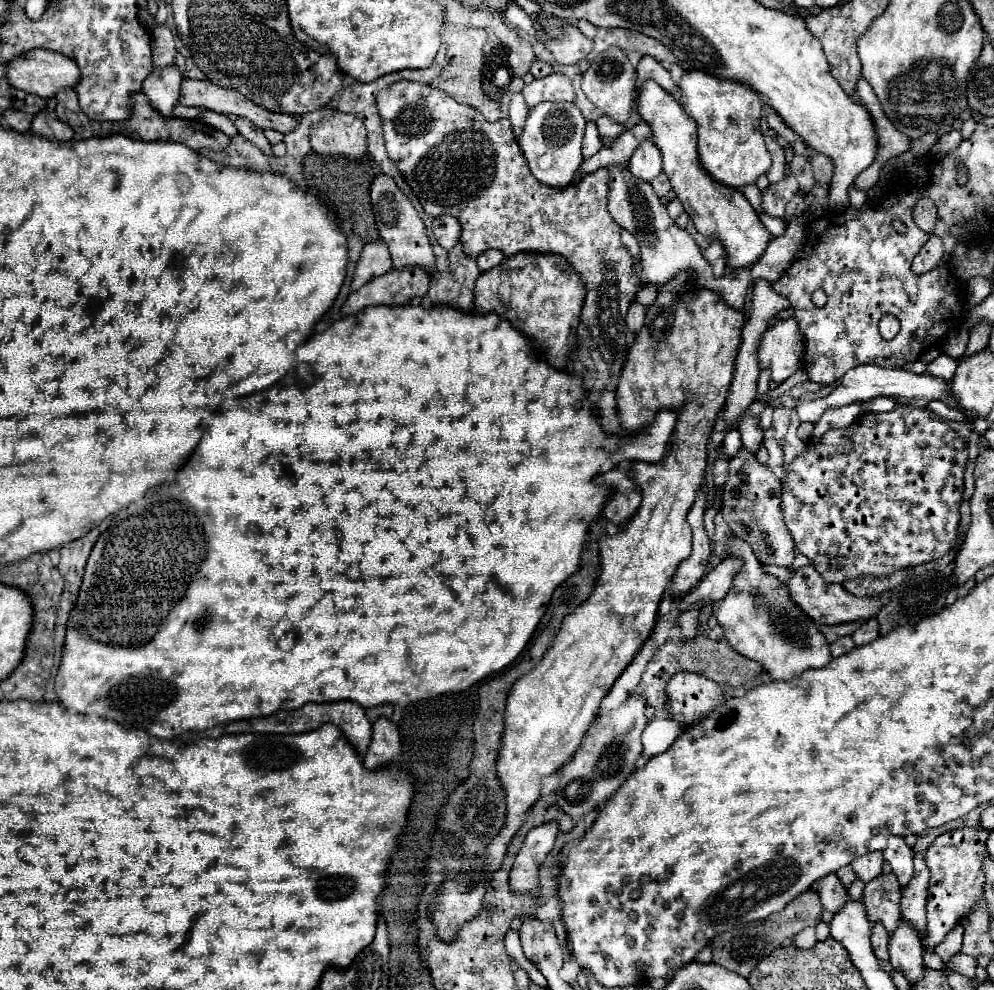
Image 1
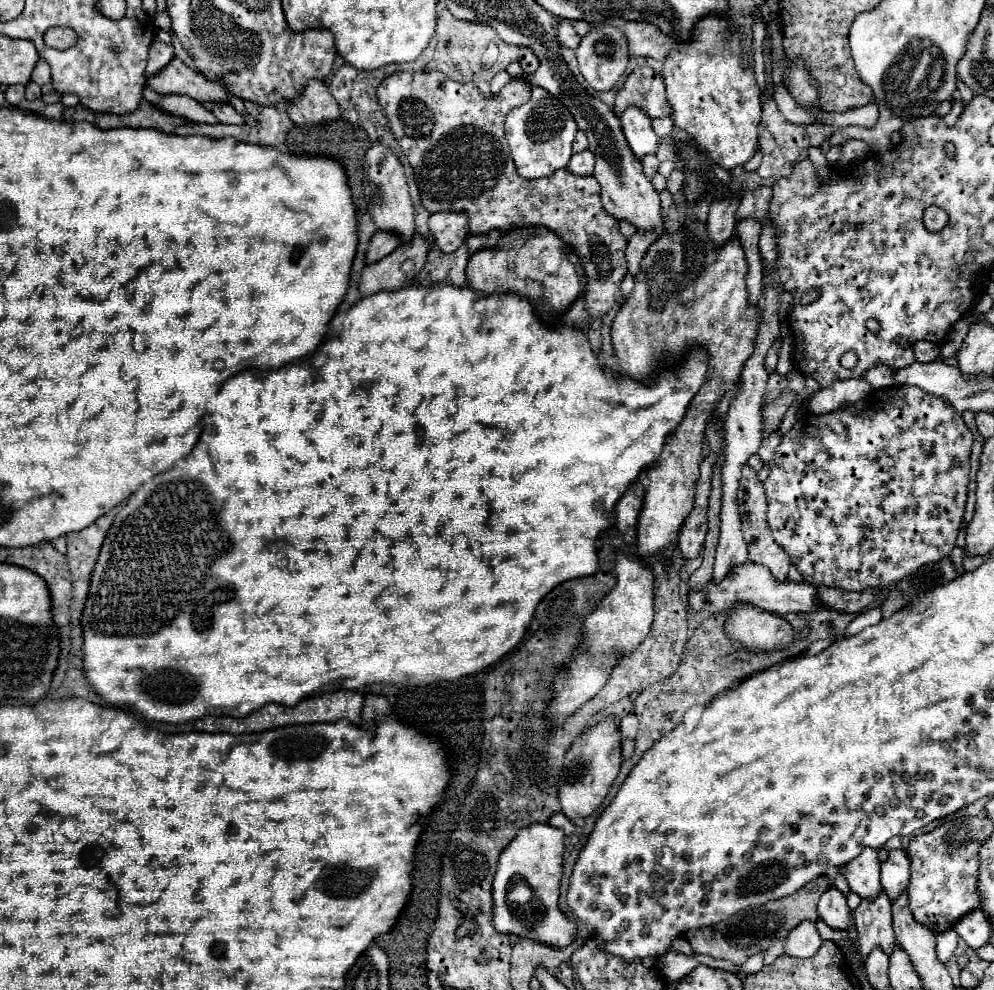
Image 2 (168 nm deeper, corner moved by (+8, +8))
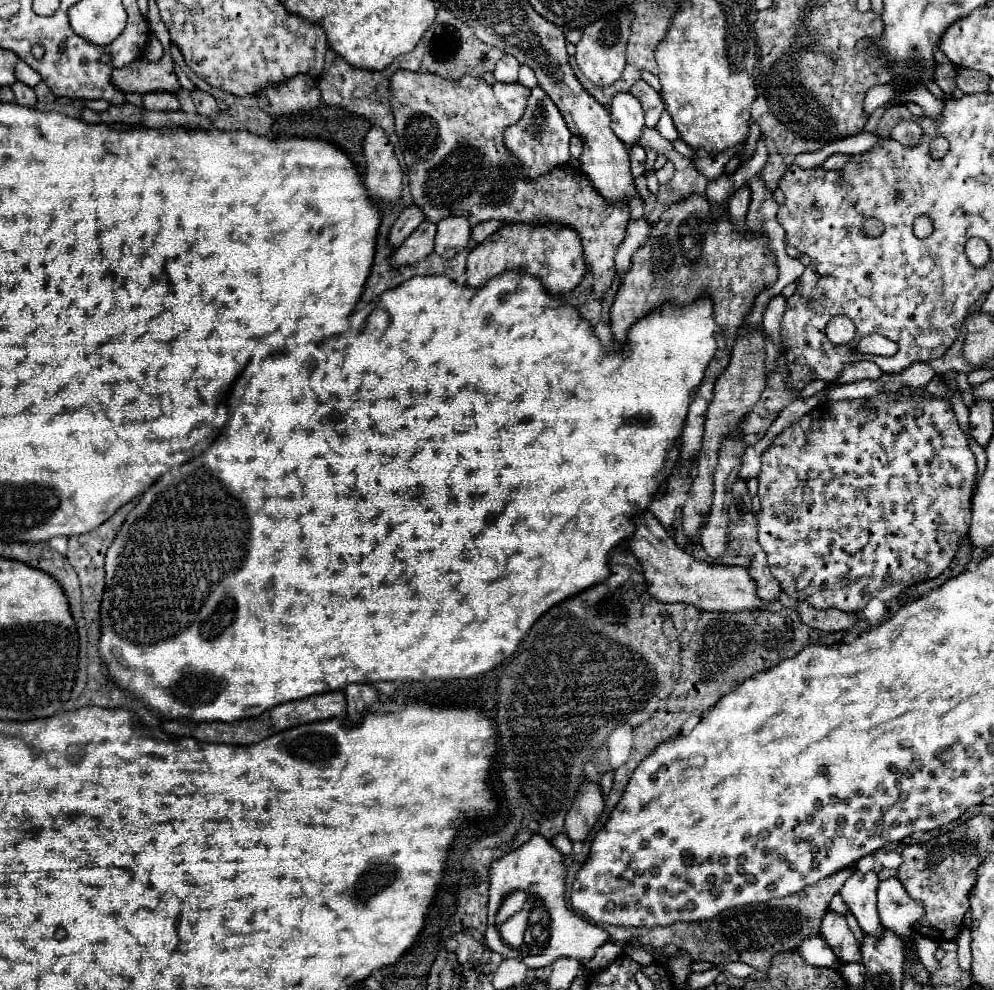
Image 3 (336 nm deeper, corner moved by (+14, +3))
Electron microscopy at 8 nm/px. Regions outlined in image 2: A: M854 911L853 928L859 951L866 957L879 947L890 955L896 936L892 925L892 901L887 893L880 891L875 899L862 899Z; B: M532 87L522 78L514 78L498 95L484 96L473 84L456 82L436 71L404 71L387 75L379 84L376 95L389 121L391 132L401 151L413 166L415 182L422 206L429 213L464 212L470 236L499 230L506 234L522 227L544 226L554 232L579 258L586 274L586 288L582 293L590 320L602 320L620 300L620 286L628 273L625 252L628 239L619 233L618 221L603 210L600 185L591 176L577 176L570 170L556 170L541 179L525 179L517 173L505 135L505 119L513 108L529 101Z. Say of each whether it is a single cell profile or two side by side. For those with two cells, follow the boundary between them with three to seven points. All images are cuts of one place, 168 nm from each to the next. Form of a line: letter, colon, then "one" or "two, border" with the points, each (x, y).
A: one
B: one

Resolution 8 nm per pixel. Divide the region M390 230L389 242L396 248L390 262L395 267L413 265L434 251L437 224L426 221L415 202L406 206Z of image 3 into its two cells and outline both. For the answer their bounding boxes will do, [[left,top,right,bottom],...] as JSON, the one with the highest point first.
[[388,202,425,248],[391,220,437,267]]

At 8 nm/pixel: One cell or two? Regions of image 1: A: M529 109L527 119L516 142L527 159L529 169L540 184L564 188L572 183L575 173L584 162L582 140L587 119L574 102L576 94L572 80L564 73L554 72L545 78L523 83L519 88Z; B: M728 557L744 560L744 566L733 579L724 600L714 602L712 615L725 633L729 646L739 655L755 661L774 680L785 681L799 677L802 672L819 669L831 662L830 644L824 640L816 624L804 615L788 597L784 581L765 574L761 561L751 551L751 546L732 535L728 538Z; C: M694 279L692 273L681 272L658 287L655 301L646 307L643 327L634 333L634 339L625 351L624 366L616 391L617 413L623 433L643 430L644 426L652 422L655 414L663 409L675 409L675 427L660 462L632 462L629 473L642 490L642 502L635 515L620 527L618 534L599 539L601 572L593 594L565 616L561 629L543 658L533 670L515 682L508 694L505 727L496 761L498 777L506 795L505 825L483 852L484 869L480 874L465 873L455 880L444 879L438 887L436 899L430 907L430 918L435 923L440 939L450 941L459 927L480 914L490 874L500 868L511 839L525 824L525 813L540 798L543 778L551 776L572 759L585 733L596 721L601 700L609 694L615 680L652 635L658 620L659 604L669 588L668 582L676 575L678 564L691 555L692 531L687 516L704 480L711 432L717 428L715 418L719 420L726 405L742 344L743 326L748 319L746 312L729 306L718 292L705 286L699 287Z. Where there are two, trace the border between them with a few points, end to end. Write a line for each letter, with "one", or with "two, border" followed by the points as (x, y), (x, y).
A: two, border (573, 102), (545, 100), (536, 103), (530, 108)
B: one
C: one

